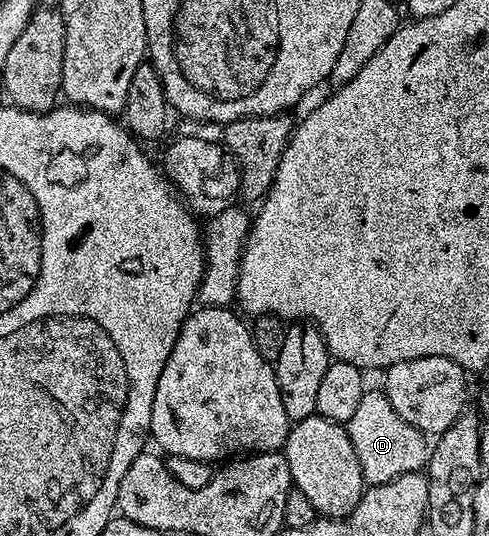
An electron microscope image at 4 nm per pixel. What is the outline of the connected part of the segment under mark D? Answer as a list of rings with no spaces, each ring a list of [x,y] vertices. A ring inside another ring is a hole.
[[[366,390],[363,398],[359,398],[359,407],[356,408],[355,414],[351,414],[347,431],[351,438],[351,446],[355,446],[355,454],[359,458],[359,466],[361,467],[361,473],[365,475],[366,485],[386,484],[403,474],[420,472],[426,467],[426,433],[420,432],[415,426],[411,426],[403,418],[399,418],[399,414],[395,414],[395,406],[391,406],[391,402],[385,397],[384,391]]]

